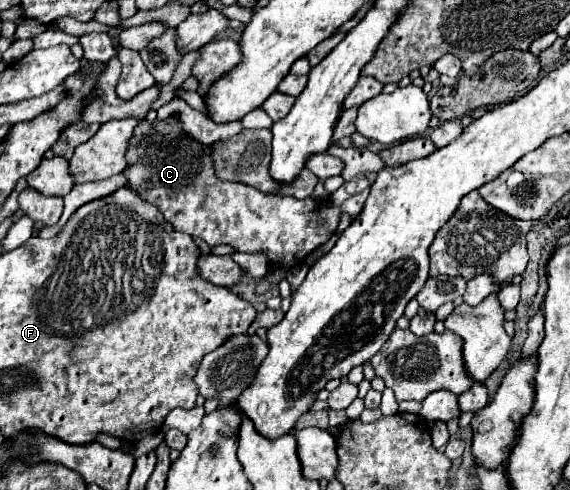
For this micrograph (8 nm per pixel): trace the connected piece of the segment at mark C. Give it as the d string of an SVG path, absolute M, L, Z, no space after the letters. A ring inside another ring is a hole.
M176 116L170 118L170 122L156 120L156 128L150 128L150 124L146 120L142 120L134 138L130 140L130 146L126 152L128 168L124 170L124 174L128 176L128 184L134 190L138 190L140 198L154 204L164 214L166 222L170 222L176 230L202 238L208 246L216 246L216 244L224 242L224 244L232 246L236 252L248 252L248 254L264 252L268 256L268 262L276 268L292 268L292 266L304 262L304 258L308 254L312 254L318 246L322 246L334 234L334 230L340 222L340 216L358 214L368 198L368 192L364 190L364 192L348 198L342 206L332 206L330 202L326 204L326 202L318 202L314 198L296 200L292 196L262 194L260 190L254 190L252 186L246 186L246 184L222 182L216 178L212 158L204 154L204 148L206 146L202 146L196 140L182 134Z

